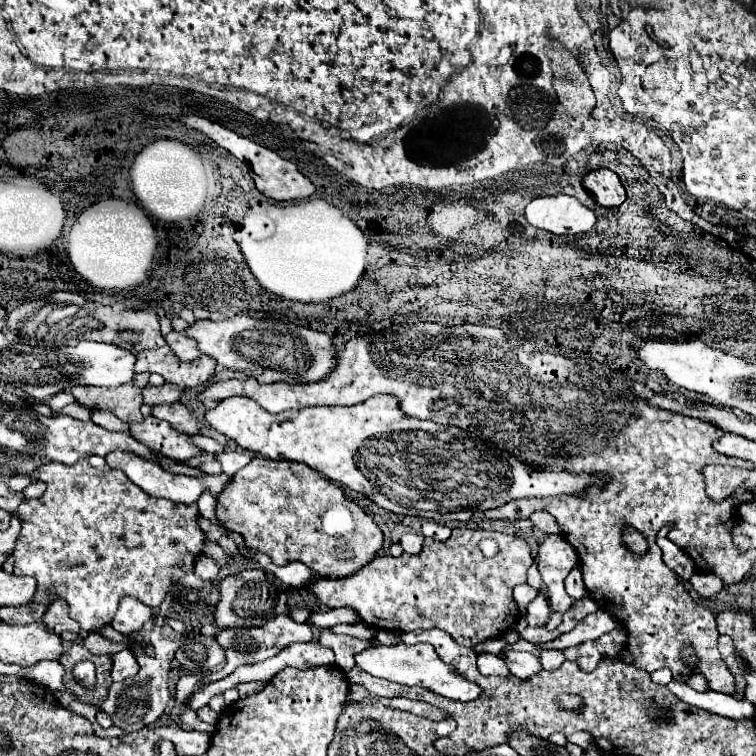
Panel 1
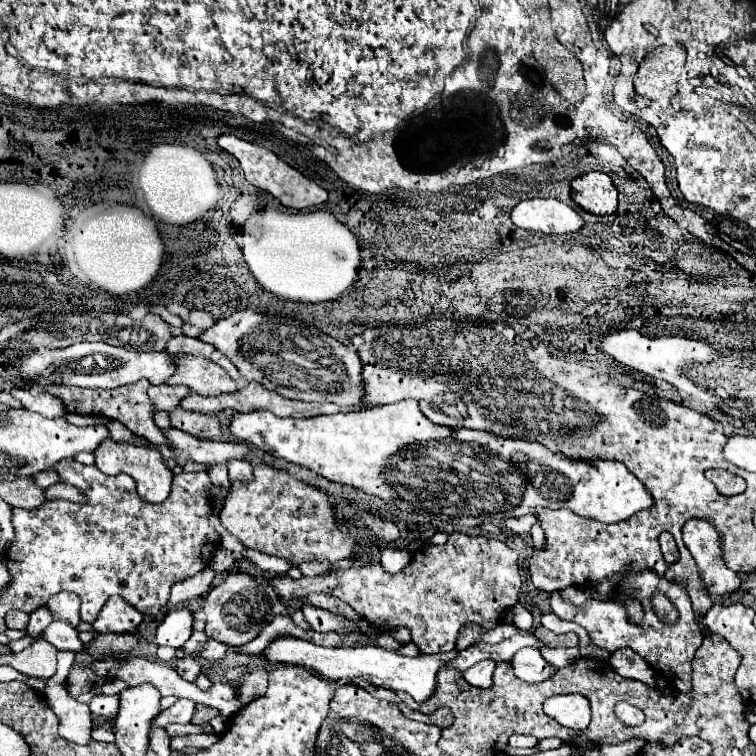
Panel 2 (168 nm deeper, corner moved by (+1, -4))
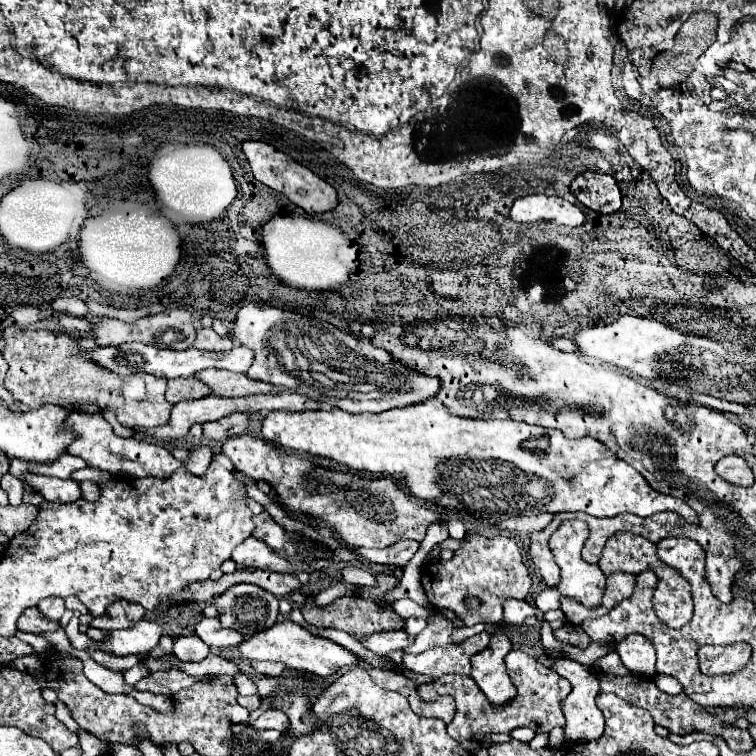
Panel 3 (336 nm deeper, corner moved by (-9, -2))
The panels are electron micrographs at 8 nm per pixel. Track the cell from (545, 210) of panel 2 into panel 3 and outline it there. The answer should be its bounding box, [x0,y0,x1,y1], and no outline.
[510,194,584,226]

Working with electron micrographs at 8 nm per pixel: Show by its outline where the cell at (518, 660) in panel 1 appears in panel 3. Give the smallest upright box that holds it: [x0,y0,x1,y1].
[554,658,604,742]

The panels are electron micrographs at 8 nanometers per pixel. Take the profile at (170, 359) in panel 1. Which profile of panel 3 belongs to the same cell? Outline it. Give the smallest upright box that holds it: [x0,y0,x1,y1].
[198,368,282,396]

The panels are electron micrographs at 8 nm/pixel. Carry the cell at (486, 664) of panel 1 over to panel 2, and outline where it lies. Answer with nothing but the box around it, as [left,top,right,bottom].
[464,660,496,688]

